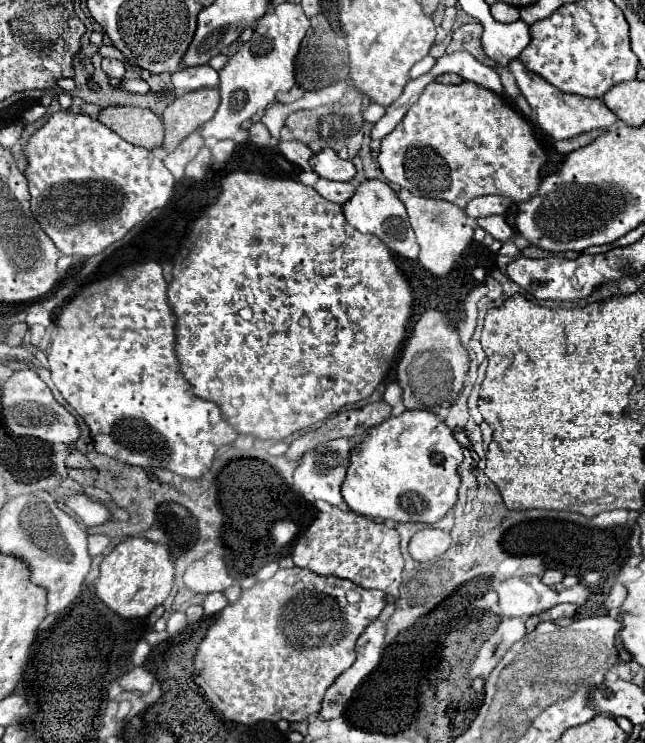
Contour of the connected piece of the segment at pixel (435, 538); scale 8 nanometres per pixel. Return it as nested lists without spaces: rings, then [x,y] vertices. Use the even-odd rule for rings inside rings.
[[[426,527],[410,539],[408,551],[410,551],[410,557],[418,563],[432,561],[434,557],[448,551],[448,533],[436,527]]]

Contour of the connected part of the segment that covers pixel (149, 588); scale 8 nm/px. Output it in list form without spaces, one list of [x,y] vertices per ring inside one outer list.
[[[128,537],[114,547],[110,555],[100,563],[100,577],[96,581],[98,599],[124,619],[148,617],[148,613],[162,605],[172,591],[174,565],[166,545],[152,543],[142,537]]]

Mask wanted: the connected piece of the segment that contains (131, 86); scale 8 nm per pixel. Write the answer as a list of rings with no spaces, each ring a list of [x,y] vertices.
[[[124,79],[124,81],[120,81],[120,83],[114,85],[114,87],[116,87],[116,89],[130,91],[130,93],[142,93],[142,95],[146,93],[146,89],[150,89],[144,79]]]

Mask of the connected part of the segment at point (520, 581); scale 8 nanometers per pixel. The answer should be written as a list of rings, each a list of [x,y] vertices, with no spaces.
[[[520,575],[496,587],[500,607],[510,615],[538,615],[562,603],[562,593],[544,585],[538,575]]]

